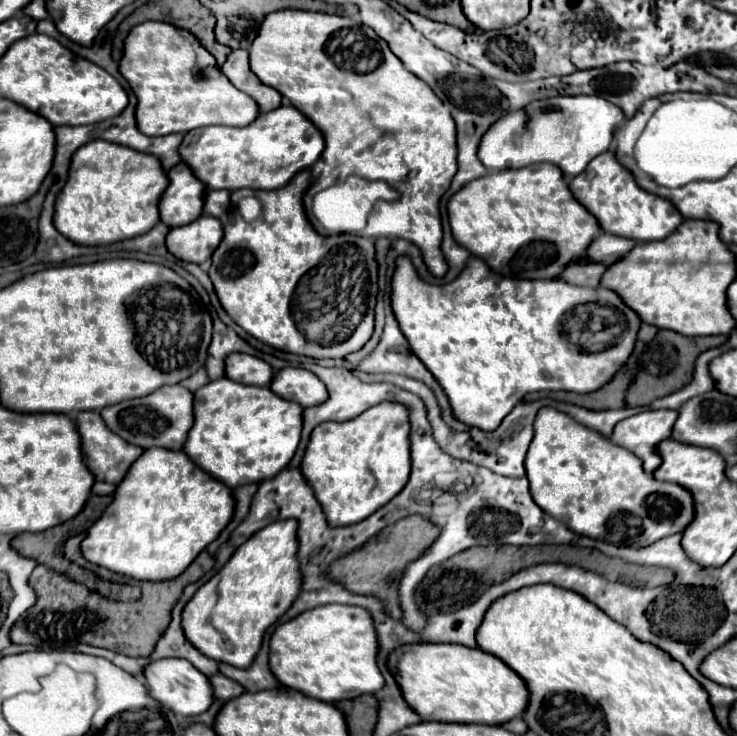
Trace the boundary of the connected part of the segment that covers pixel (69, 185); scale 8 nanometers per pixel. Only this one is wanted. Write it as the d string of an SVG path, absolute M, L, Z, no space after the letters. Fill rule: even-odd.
M108 141L86 143L72 157L70 177L56 199L54 225L78 245L110 245L144 235L160 221L158 205L166 187L168 175L158 157Z

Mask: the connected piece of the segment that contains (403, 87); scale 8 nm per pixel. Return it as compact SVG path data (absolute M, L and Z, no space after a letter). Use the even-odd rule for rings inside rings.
M300 9L274 11L266 17L258 37L250 47L250 67L260 81L280 91L296 109L300 109L326 139L326 153L322 153L312 171L312 185L304 195L304 209L314 229L326 235L326 229L318 229L310 207L312 197L336 183L346 181L348 175L366 179L382 179L396 191L400 191L398 203L384 205L384 211L372 211L366 227L366 237L390 237L408 239L416 243L424 255L424 261L432 275L444 277L448 263L440 249L442 221L440 221L440 197L448 191L450 181L458 169L456 165L456 125L442 99L414 73L410 73L402 61L390 51L370 27L356 23L348 17L312 13Z

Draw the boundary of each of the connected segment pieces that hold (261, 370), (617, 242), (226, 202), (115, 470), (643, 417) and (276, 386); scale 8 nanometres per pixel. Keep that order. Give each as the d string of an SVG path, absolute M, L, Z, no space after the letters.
M232 353L226 359L226 377L246 385L268 385L274 369L260 357L248 353Z
M600 233L592 245L588 247L588 257L590 261L596 263L604 263L604 265L612 265L614 261L622 259L636 243L634 241L626 241L626 237L614 237L610 233Z
M222 191L222 193L208 193L206 195L206 205L204 211L208 215L214 217L222 217L230 207L230 191Z
M80 411L76 415L76 427L78 433L82 437L82 447L86 453L86 463L90 467L90 471L94 473L96 481L106 481L106 483L114 483L118 485L122 481L122 477L126 477L130 465L142 455L144 449L138 449L136 445L122 441L118 435L110 433L110 429L106 429L102 417L98 411Z
M670 409L642 411L626 421L620 421L610 439L640 457L646 473L654 473L660 467L658 443L670 437L676 417L678 411Z
M286 367L276 371L270 389L276 395L286 397L288 401L300 403L302 407L314 407L328 397L326 385L322 385L322 381L314 373L298 367Z

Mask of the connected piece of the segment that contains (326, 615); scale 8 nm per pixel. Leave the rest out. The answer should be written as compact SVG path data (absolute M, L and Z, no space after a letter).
M320 605L300 613L288 623L282 623L270 639L270 669L282 685L294 687L300 693L320 701L344 701L364 693L376 693L384 685L382 671L378 667L378 635L374 619L368 609L356 605Z

